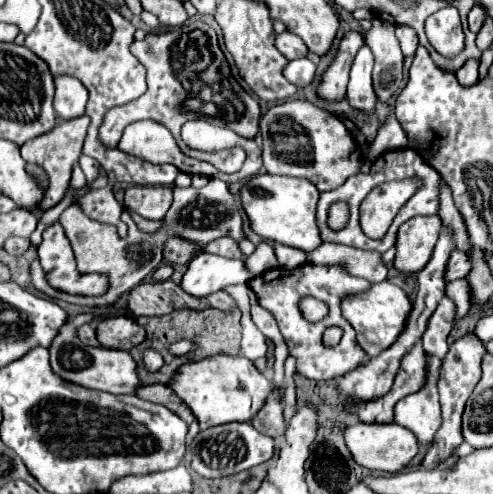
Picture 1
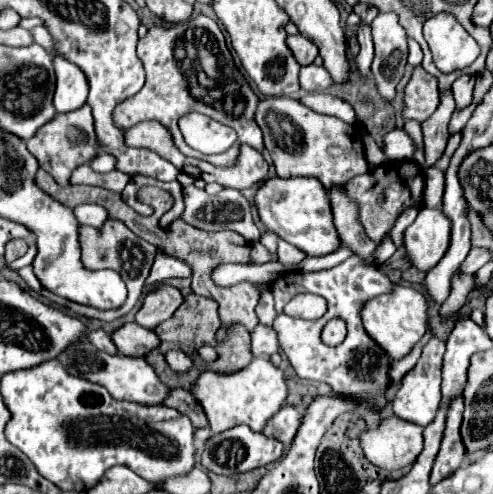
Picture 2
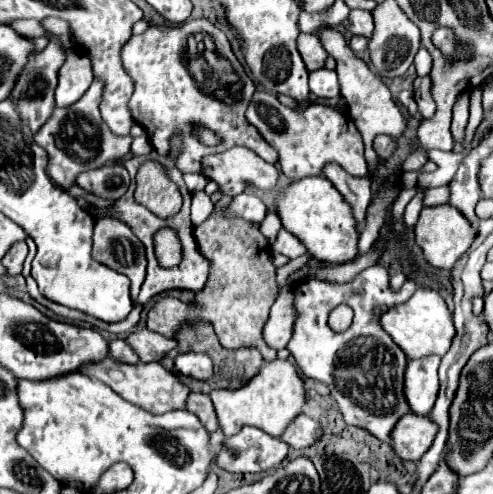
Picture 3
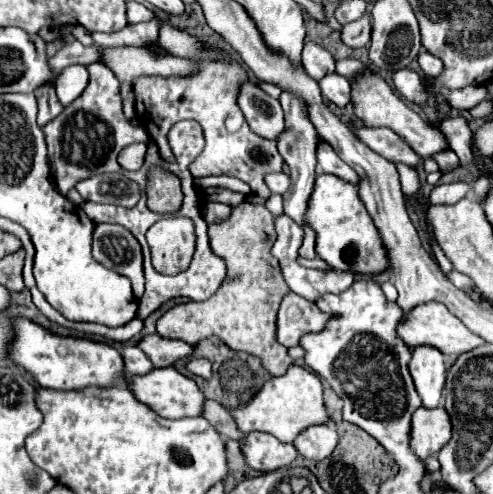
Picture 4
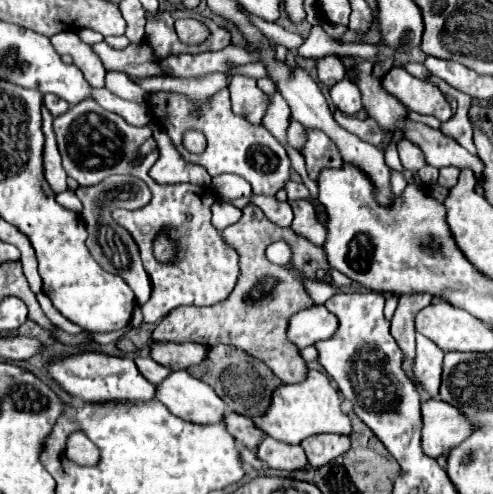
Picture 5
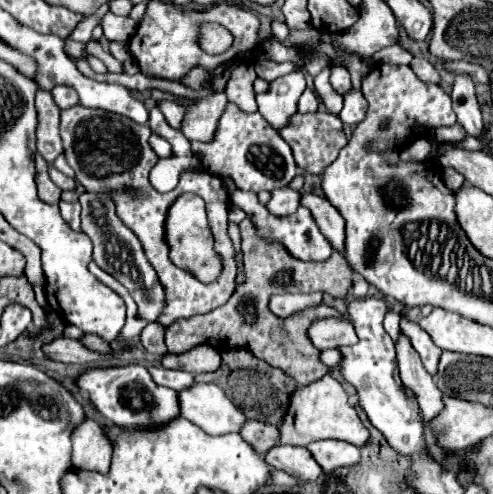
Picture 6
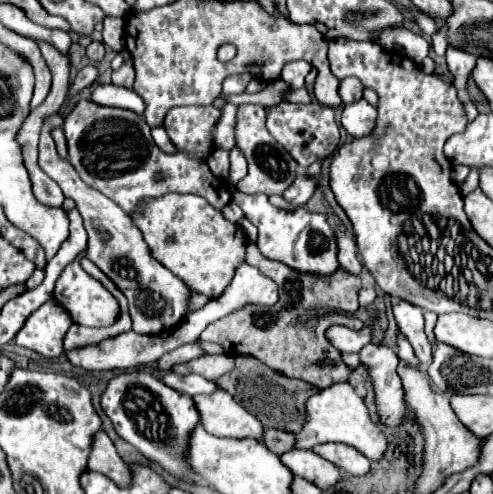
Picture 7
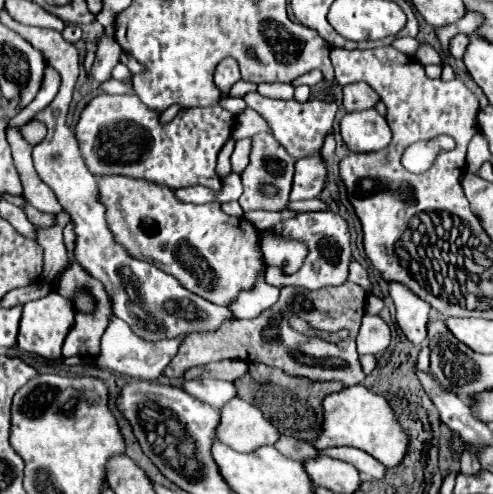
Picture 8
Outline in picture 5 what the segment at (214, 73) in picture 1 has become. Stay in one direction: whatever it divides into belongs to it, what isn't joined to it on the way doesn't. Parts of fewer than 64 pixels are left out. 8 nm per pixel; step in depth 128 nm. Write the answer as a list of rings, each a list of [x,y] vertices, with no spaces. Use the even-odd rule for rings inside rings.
[[[228,88],[220,90],[202,104],[196,104],[188,96],[176,92],[152,92],[148,96],[148,106],[154,116],[152,122],[164,128],[164,132],[168,134],[180,156],[184,154],[186,156],[184,160],[188,164],[198,164],[206,168],[210,176],[218,176],[224,172],[238,174],[252,184],[252,190],[256,194],[264,196],[274,196],[284,186],[284,180],[290,178],[290,158],[284,146],[264,126],[252,126],[248,124],[248,120],[232,112]],[[186,128],[196,128],[206,134],[208,146],[202,156],[192,156],[188,150],[184,150],[182,132]]]

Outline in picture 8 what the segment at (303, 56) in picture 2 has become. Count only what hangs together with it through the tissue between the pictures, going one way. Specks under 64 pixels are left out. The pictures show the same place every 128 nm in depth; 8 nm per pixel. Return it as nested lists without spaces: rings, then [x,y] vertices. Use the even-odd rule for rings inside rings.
[[[352,82],[342,88],[344,92],[344,108],[348,112],[354,110],[364,110],[364,108],[374,108],[378,94],[366,84],[366,82]]]

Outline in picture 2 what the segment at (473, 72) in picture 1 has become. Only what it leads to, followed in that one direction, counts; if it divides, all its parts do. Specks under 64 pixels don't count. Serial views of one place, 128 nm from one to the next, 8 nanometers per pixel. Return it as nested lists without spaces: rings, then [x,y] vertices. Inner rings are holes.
[[[464,74],[464,76],[456,78],[456,82],[452,84],[456,108],[464,108],[472,102],[472,90],[474,90],[474,76]]]

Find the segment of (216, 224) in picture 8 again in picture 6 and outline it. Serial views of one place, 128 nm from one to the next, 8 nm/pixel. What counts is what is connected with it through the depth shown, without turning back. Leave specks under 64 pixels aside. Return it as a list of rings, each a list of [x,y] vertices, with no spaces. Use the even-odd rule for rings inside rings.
[[[192,194],[178,196],[178,200],[168,210],[168,224],[166,224],[166,240],[170,246],[170,260],[186,270],[192,272],[198,280],[212,282],[220,274],[220,258],[212,248],[212,234],[208,232],[204,200]]]

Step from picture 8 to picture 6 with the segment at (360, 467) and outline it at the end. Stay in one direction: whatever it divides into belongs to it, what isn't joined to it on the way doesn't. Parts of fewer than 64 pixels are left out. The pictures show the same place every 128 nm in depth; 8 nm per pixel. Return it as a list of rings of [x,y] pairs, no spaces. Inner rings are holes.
[[[318,440],[306,446],[324,472],[332,472],[340,466],[350,466],[360,460],[360,450],[354,444],[340,440]]]

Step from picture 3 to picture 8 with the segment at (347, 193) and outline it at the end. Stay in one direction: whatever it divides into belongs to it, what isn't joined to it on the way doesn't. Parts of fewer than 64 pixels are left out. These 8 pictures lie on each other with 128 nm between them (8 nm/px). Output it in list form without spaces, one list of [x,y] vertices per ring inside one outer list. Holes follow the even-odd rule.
[[[250,92],[244,96],[244,102],[268,122],[274,138],[286,148],[286,152],[294,160],[318,154],[318,150],[324,146],[326,136],[332,132],[332,124],[336,116],[336,104],[324,100],[308,100],[300,104],[296,100],[274,100],[274,98],[260,96],[258,92]]]

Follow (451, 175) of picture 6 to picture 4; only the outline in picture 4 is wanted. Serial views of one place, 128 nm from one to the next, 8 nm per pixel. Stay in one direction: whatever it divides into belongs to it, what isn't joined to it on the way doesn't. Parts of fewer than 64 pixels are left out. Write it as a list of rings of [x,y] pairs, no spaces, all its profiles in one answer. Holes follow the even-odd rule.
[[[448,148],[448,150],[444,150],[444,152],[440,152],[440,154],[434,154],[432,156],[434,160],[436,160],[436,164],[440,166],[440,170],[442,172],[448,172],[452,166],[456,166],[458,164],[458,156]]]

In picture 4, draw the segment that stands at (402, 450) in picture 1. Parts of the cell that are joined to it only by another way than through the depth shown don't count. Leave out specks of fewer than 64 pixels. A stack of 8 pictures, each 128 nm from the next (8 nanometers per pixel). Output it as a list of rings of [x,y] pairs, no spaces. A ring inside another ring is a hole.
[[[418,408],[412,414],[412,432],[410,432],[410,448],[412,452],[424,460],[438,452],[452,436],[452,426],[448,420],[448,412],[438,408]]]

